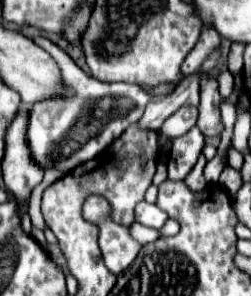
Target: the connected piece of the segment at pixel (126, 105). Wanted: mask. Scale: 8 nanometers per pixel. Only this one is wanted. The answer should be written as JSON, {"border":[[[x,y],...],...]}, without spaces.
{"border":[[[33,38],[45,48],[61,68],[63,80],[75,90],[75,96],[67,102],[39,102],[31,108],[27,138],[31,152],[41,166],[57,166],[61,170],[73,170],[83,162],[101,154],[113,144],[133,122],[143,116],[145,106],[151,102],[151,94],[137,84],[109,84],[87,76],[57,44],[47,38]]]}

